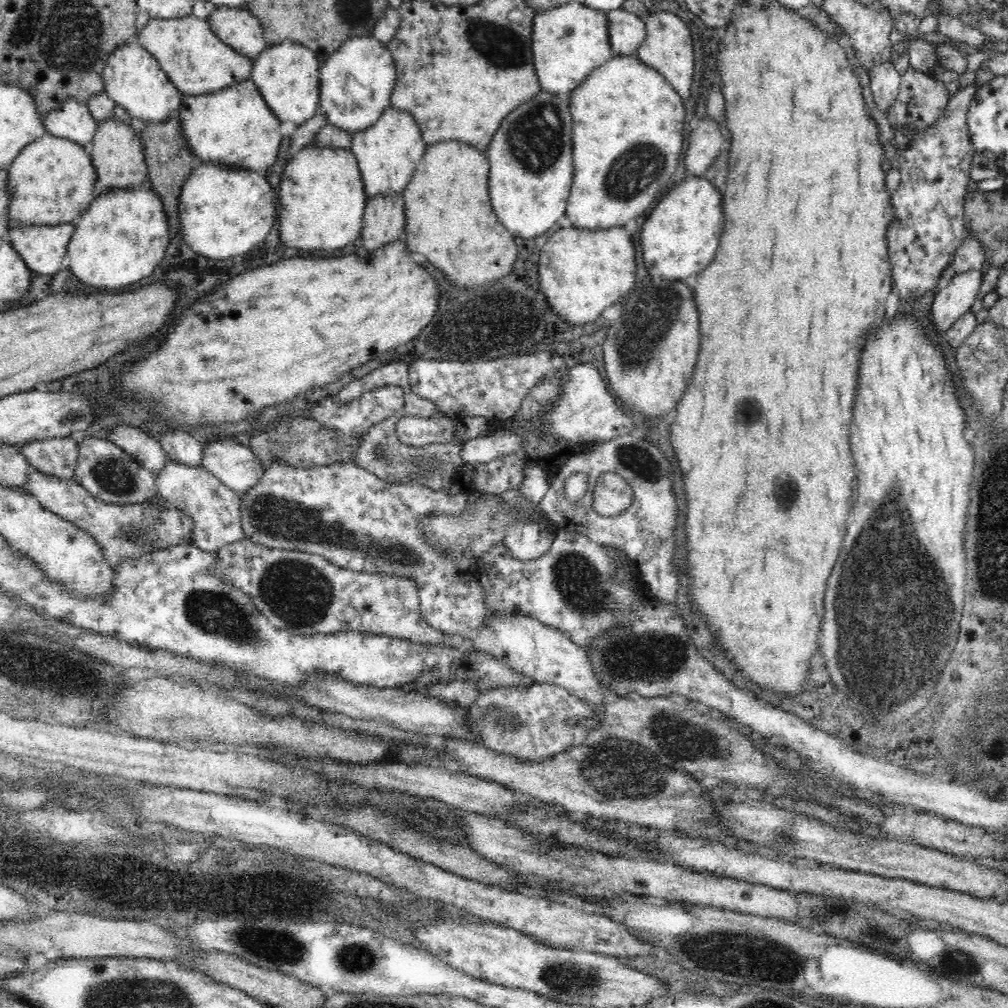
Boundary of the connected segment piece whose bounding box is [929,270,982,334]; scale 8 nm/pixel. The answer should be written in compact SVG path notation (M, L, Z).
M972 270L954 276L949 283L943 283L934 295L929 319L936 334L948 332L952 325L970 311L976 300L976 291L982 282L980 271Z

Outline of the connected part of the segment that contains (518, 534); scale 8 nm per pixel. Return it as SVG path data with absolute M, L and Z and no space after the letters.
M519 523L508 528L504 544L512 558L532 562L550 550L554 537L555 532L551 529L541 528L537 524Z

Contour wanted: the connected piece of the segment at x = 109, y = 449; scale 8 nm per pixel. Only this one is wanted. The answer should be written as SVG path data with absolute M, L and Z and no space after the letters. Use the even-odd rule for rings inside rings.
M88 436L79 444L79 464L74 476L93 498L110 505L152 502L158 496L155 474L141 468L132 457L108 439Z

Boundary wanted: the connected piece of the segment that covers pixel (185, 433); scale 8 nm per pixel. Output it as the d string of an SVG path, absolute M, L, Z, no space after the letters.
M181 428L178 432L168 432L158 440L165 451L167 461L182 466L202 467L205 443L196 439L192 431Z

